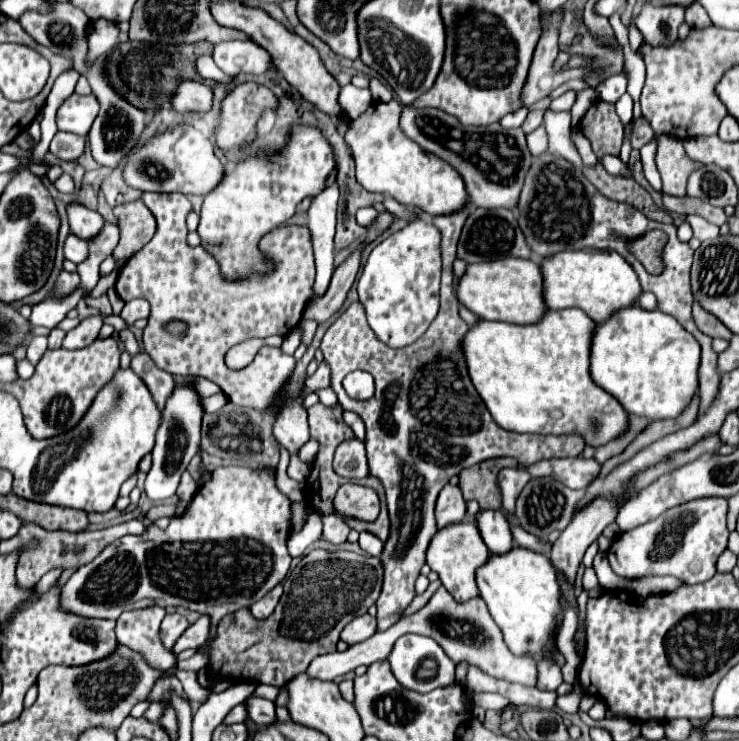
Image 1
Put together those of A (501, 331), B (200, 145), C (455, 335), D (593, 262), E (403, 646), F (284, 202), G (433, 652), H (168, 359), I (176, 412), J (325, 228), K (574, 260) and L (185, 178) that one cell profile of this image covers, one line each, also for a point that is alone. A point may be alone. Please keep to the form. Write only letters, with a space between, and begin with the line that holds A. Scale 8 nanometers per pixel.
A
B L
C
D K
E G
F
H
I
J

